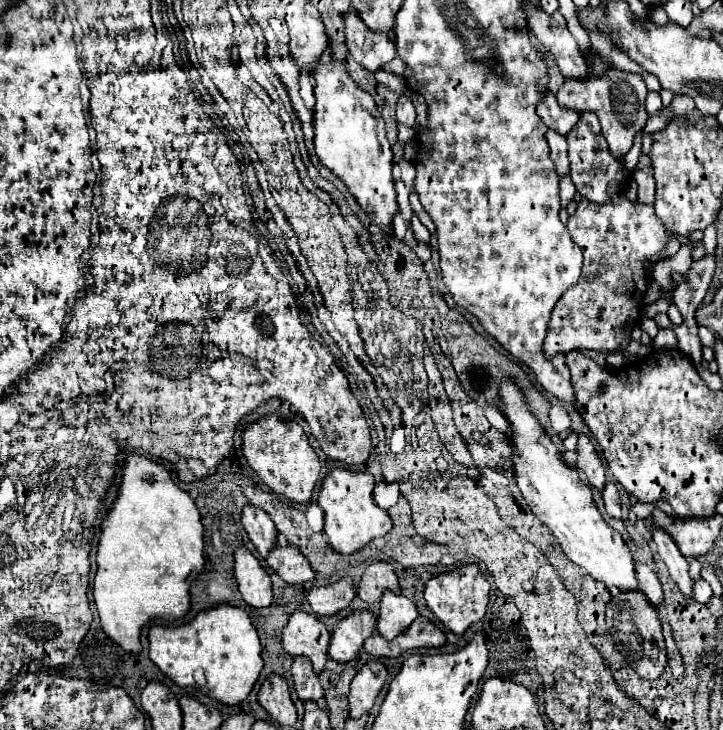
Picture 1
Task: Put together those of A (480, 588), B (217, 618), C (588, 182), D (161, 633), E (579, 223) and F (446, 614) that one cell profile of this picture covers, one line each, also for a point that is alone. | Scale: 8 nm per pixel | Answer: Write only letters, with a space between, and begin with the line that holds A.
A F
B D
C
E

